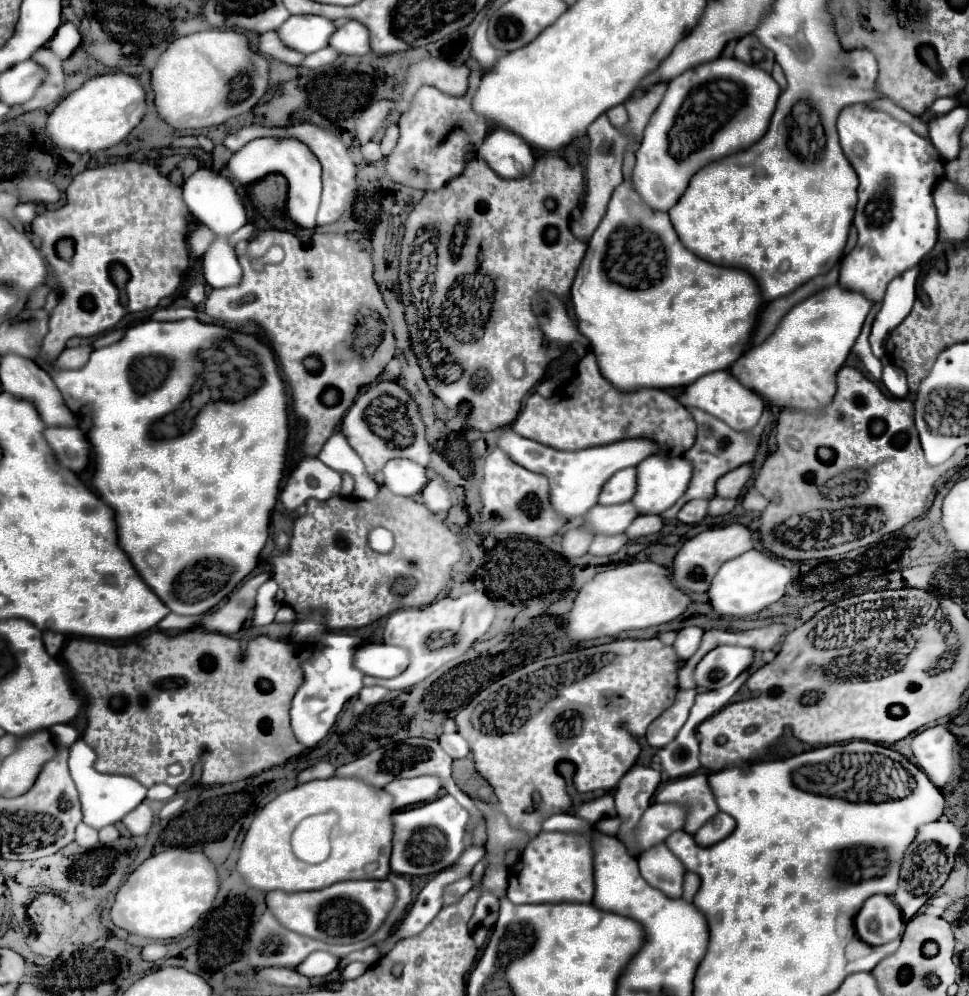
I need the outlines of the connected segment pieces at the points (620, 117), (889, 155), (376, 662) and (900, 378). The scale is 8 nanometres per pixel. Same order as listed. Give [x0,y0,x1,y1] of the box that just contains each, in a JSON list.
[[606,104,628,130],[838,104,944,304],[352,642,408,678],[882,364,908,398]]

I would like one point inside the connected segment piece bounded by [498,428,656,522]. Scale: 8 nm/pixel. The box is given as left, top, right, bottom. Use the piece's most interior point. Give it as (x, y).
(576, 478)

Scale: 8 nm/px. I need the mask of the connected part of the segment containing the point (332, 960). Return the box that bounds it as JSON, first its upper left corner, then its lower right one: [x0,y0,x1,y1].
[310,952,340,980]

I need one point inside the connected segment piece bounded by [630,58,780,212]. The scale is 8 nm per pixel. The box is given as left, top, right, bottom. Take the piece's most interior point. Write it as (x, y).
(717, 109)

